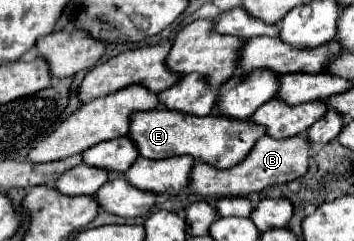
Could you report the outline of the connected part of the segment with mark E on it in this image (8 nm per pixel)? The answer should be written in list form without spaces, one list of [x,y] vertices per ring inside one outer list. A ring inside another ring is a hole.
[[[154,109],[154,111],[138,111],[132,115],[128,137],[138,143],[138,151],[146,159],[166,159],[174,155],[192,155],[194,159],[206,161],[208,165],[228,169],[242,163],[256,141],[266,135],[266,127],[252,123],[250,119],[226,119],[224,115],[186,115],[182,111],[170,109]]]

